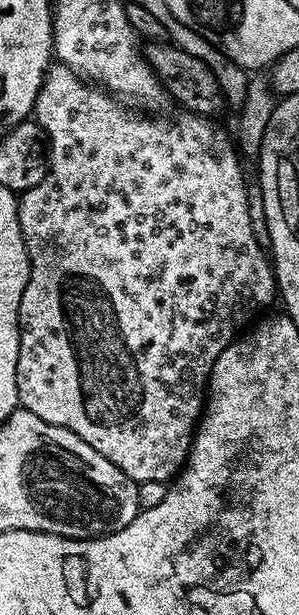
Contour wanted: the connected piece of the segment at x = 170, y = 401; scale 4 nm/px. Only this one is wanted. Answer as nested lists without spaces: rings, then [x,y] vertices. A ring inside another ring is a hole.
[[[59,62],[47,71],[38,91],[33,115],[49,140],[48,167],[39,185],[18,196],[18,217],[30,259],[30,273],[33,276],[60,276],[60,280],[58,288],[24,286],[18,311],[16,390],[21,407],[36,414],[36,418],[44,418],[44,422],[72,430],[72,434],[84,438],[92,450],[104,454],[104,458],[108,458],[108,462],[129,480],[143,484],[157,480],[166,482],[182,471],[190,454],[196,421],[204,411],[204,397],[210,383],[210,369],[206,364],[220,355],[251,323],[249,320],[257,314],[258,308],[266,308],[276,300],[276,281],[271,257],[264,251],[263,241],[261,244],[254,233],[246,180],[242,177],[243,161],[231,133],[229,136],[224,129],[217,128],[211,117],[197,116],[194,112],[182,110],[175,120],[153,120],[153,115],[138,110],[126,112],[124,105],[106,88],[83,80]]]

